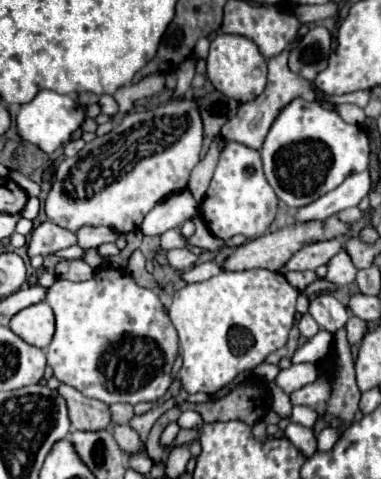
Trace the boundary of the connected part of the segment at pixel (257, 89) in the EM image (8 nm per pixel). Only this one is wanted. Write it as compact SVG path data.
M220 33L210 45L210 55L206 61L208 61L206 75L212 81L212 85L220 93L236 99L238 103L256 99L266 87L266 57L260 53L258 45L248 37Z

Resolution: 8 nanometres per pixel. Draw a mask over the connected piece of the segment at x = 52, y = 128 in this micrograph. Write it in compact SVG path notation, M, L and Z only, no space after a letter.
M44 89L30 103L20 107L20 113L16 117L16 129L24 141L40 147L44 153L54 153L64 143L70 141L72 133L82 125L84 117L86 117L84 107L74 97Z

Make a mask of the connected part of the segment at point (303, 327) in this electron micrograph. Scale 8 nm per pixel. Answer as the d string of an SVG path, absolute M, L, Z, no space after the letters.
M302 315L302 319L298 321L298 329L300 329L300 333L306 337L306 339L312 339L318 331L320 331L320 327L318 327L318 323L312 319L312 315Z

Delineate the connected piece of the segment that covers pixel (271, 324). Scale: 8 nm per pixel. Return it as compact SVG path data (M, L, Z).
M248 269L248 271L222 271L208 281L184 285L174 293L168 315L180 337L180 353L182 353L182 369L180 381L188 393L214 393L230 383L234 377L252 371L260 365L270 353L278 351L288 341L288 331L294 325L296 315L296 299L298 291L286 281L286 277L278 271L268 269Z

